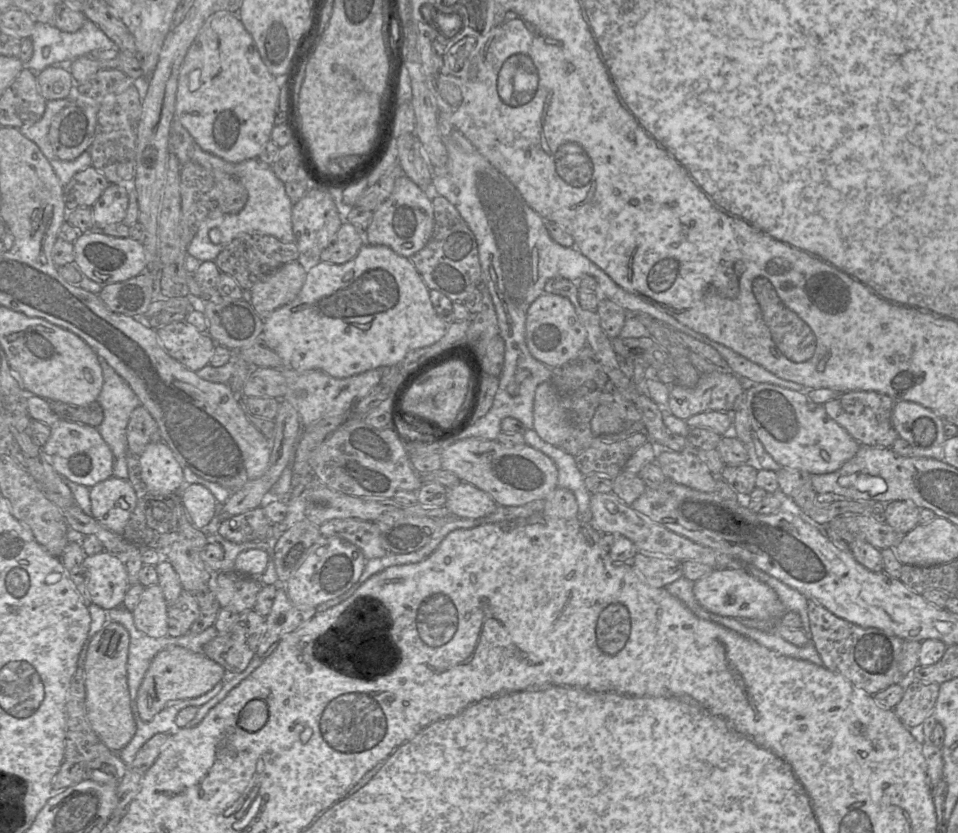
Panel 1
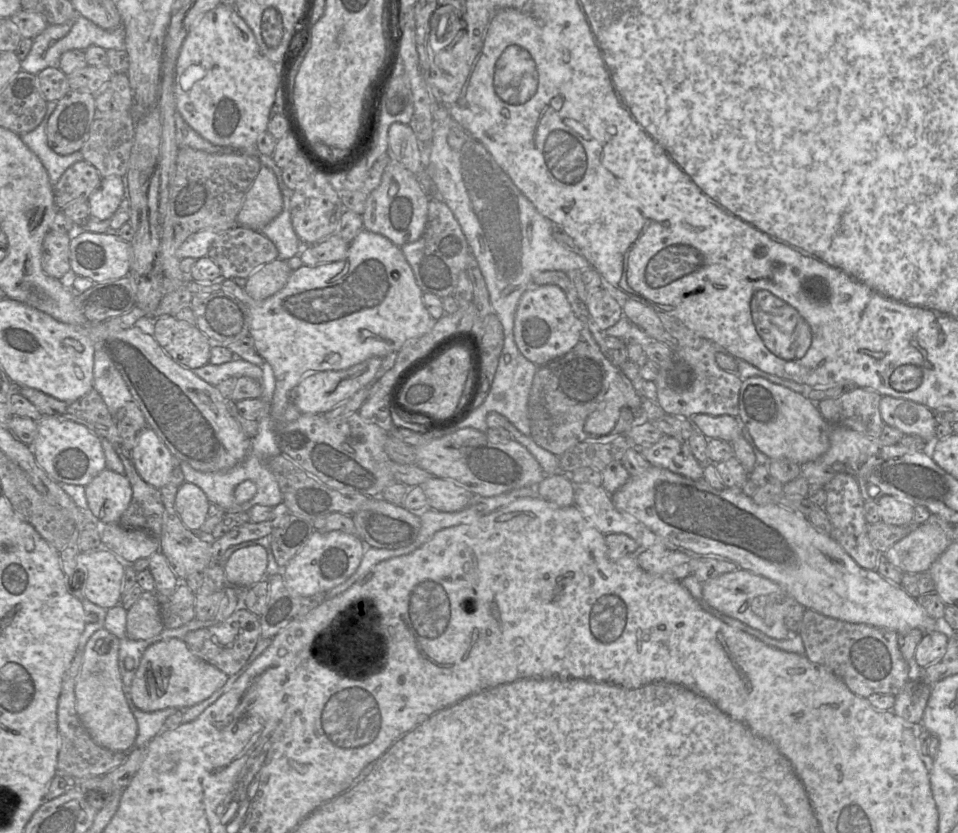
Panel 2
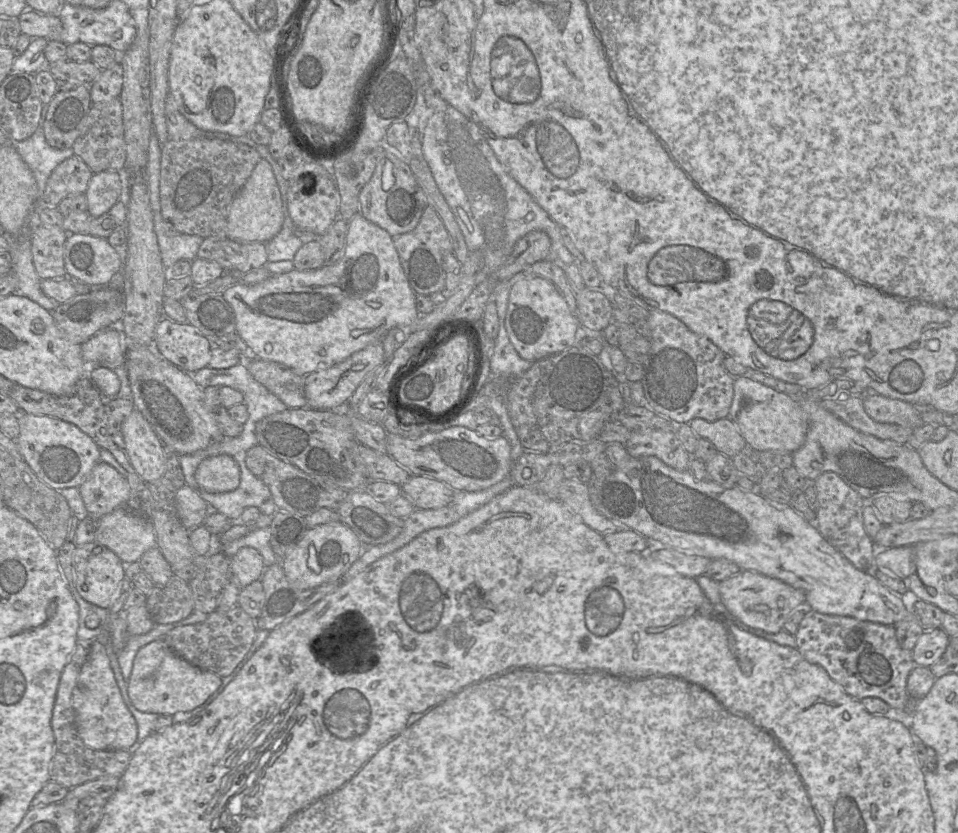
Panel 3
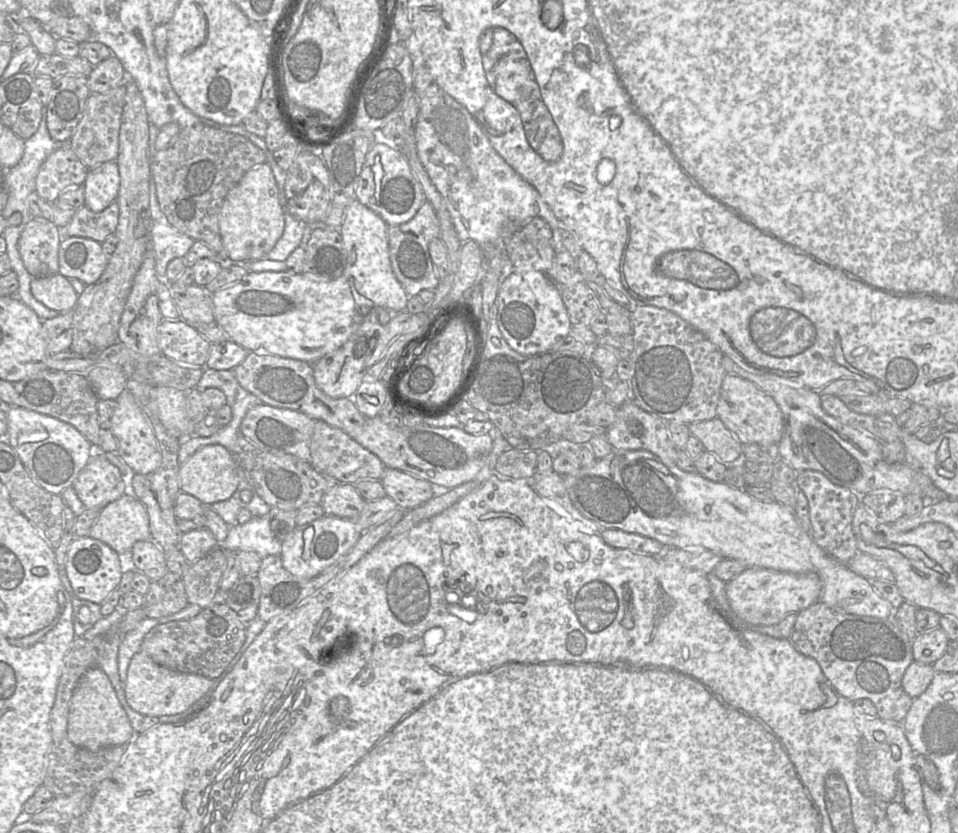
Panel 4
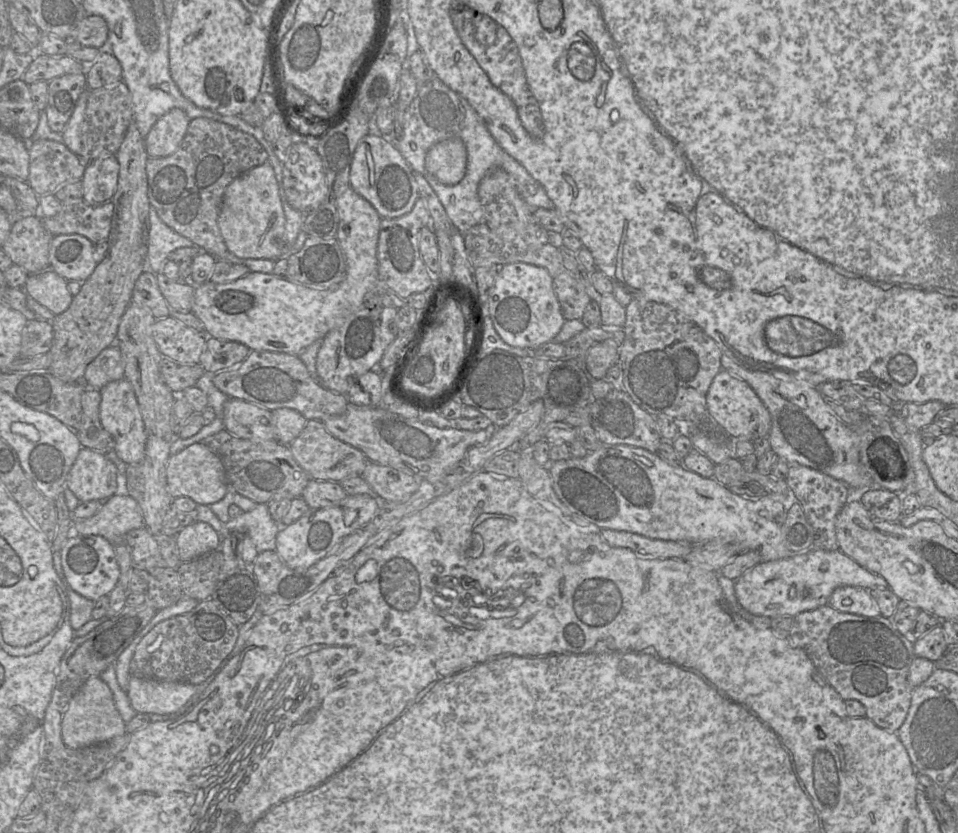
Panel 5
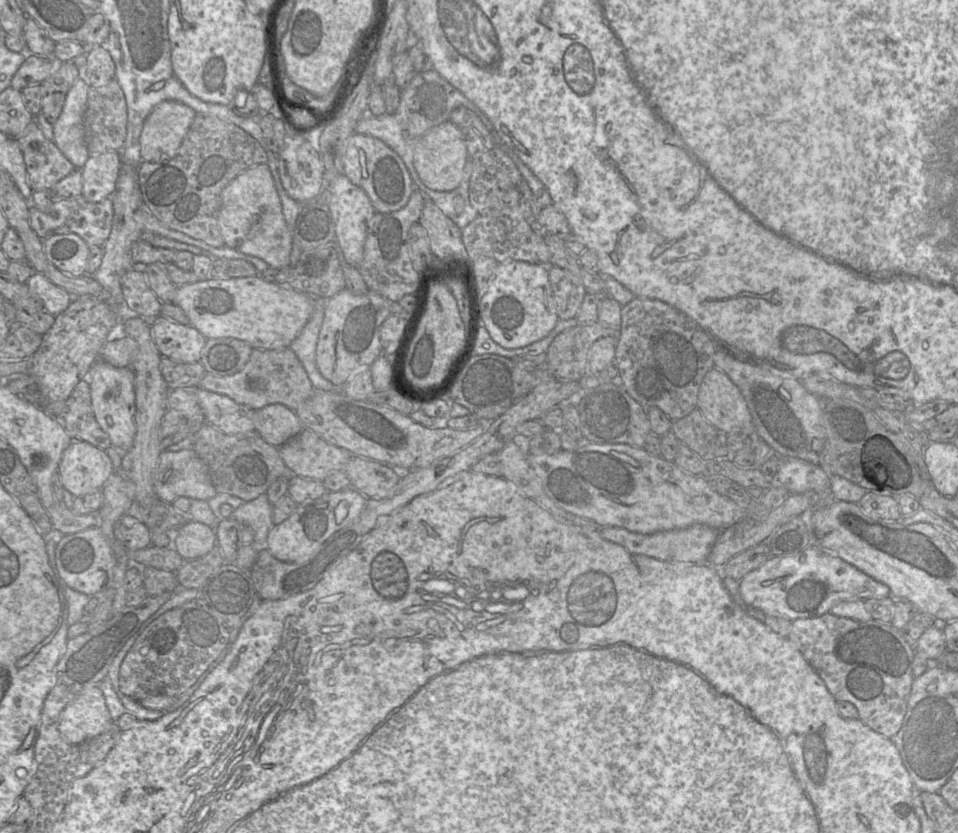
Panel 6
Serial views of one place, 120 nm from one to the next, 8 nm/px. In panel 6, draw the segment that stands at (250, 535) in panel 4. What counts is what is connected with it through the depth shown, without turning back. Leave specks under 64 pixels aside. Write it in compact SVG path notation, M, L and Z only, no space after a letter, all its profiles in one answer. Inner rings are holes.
M264 493L252 501L244 502L232 513L231 518L252 529L254 545L258 548L266 548L267 537L273 526L272 508L267 493Z

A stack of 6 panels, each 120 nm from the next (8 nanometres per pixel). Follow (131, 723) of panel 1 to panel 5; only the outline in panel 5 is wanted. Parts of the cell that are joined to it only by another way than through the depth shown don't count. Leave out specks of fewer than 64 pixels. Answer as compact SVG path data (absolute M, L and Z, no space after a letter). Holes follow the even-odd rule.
M92 677L76 691L62 719L62 740L69 748L83 748L101 743L126 732L126 725L115 705L113 693L100 678Z

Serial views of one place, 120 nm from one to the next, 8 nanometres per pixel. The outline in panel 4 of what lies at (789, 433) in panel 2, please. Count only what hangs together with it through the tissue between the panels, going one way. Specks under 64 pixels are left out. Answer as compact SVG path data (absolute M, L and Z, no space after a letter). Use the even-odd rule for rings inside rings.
M726 373L717 406L717 417L744 444L778 444L784 432L784 417L778 404L751 381Z

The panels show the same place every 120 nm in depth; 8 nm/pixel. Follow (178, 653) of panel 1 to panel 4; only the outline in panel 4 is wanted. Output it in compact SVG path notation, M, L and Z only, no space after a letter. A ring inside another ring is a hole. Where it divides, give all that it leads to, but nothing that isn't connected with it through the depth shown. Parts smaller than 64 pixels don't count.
M135 653L130 661L124 683L126 700L142 715L163 716L185 713L212 688L212 678L195 673L172 671L154 662L146 653Z

